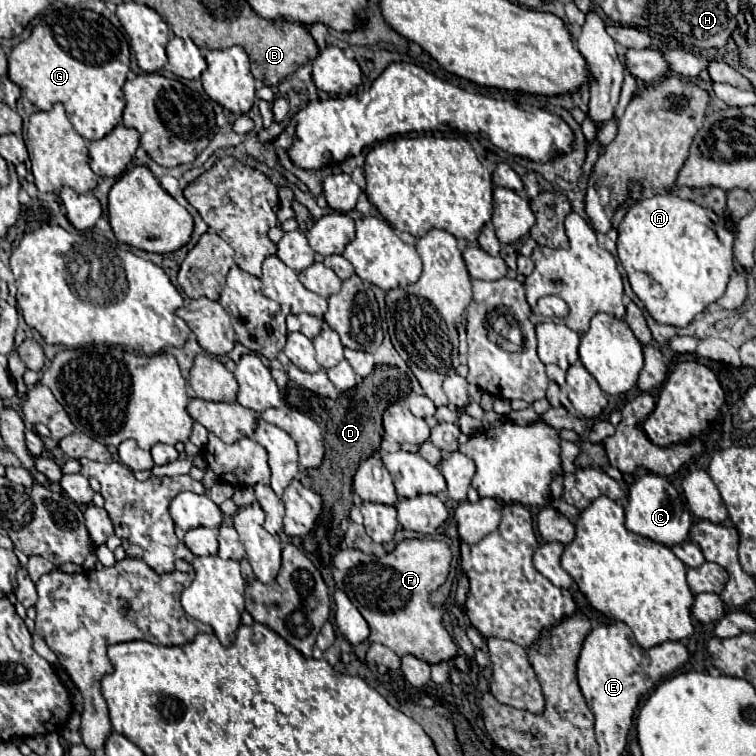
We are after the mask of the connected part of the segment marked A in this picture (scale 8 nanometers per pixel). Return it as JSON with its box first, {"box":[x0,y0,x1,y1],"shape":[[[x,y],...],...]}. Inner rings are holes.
{"box":[616,193,734,327],"shape":[[[658,193],[630,205],[624,215],[624,221],[618,227],[618,241],[616,241],[618,257],[630,279],[630,285],[646,305],[648,313],[662,325],[674,325],[674,327],[690,325],[696,319],[696,315],[700,315],[710,303],[718,301],[726,291],[726,283],[734,269],[732,249],[730,251],[726,249],[724,257],[724,245],[720,243],[716,233],[706,225],[706,221],[708,221],[706,209],[696,205],[694,201],[684,201],[670,193]],[[722,259],[724,259],[724,271],[716,273],[714,269],[718,269]]]}

